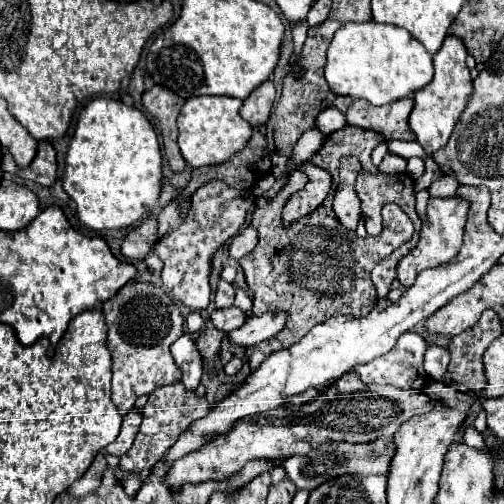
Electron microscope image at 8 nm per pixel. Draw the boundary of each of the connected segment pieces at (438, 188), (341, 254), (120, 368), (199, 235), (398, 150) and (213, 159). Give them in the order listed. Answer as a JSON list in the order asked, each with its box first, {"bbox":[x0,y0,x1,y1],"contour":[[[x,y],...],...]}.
[{"bbox":[428,176,458,198],"contour":[[[446,176],[446,178],[438,180],[438,182],[434,182],[428,188],[428,192],[430,192],[432,198],[450,198],[450,196],[456,194],[456,188],[458,188],[458,182],[452,176]]]},{"bbox":[240,172,414,370],"contour":[[[292,172],[284,188],[276,194],[274,202],[268,208],[256,208],[252,212],[250,226],[258,232],[258,244],[256,248],[240,260],[240,266],[246,274],[246,284],[254,290],[254,314],[264,314],[274,308],[282,308],[288,312],[288,324],[284,332],[278,332],[278,336],[256,344],[256,350],[262,350],[264,354],[248,354],[248,364],[252,370],[256,370],[272,352],[288,348],[296,344],[310,328],[316,324],[336,316],[366,316],[372,312],[376,304],[376,288],[370,280],[372,268],[392,254],[400,244],[408,242],[414,234],[412,220],[408,216],[392,216],[388,218],[390,226],[384,226],[384,232],[380,236],[366,236],[358,238],[356,232],[344,228],[334,210],[334,188],[326,196],[320,208],[316,208],[310,216],[304,216],[302,220],[296,220],[290,228],[282,226],[282,206],[284,202],[298,190],[304,188],[306,176],[300,172]]]},{"bbox":[102,282,184,416],"contour":[[[130,282],[118,296],[102,304],[102,314],[108,326],[108,350],[112,354],[112,402],[124,416],[132,410],[136,398],[152,394],[156,388],[176,384],[182,370],[176,366],[170,344],[184,334],[184,318],[180,306],[150,282]]]},{"bbox":[154,180,252,310],"contour":[[[220,180],[206,182],[194,192],[182,226],[172,234],[162,236],[162,240],[154,246],[154,254],[164,262],[162,282],[178,302],[192,310],[204,310],[210,302],[210,260],[218,246],[238,234],[238,228],[244,224],[246,212],[252,206],[252,196],[246,200],[242,200],[242,196],[242,192],[234,194],[234,188],[226,186]]]},{"bbox":[386,140,428,160],"contour":[[[388,140],[386,142],[388,144],[388,148],[390,148],[390,152],[392,154],[396,154],[396,156],[402,156],[402,158],[412,158],[412,156],[420,156],[422,160],[424,158],[428,158],[426,154],[424,154],[424,150],[422,150],[422,146],[418,144],[418,142],[404,142],[404,140]]]},{"bbox":[178,96,252,168],"contour":[[[198,96],[182,106],[178,116],[178,146],[188,166],[200,168],[222,164],[246,148],[252,138],[252,126],[240,116],[240,108],[242,100],[226,96]]]}]

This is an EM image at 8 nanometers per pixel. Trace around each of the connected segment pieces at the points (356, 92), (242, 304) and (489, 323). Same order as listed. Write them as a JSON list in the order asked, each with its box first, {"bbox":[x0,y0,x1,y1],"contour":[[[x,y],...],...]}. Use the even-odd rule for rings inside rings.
[{"bbox":[324,20,434,106],"contour":[[[374,20],[366,24],[350,22],[338,28],[330,42],[324,76],[332,92],[384,106],[402,98],[412,98],[418,90],[426,88],[434,78],[434,64],[424,44],[404,28]]]},{"bbox":[236,288,252,314],"contour":[[[236,288],[236,306],[238,306],[244,314],[250,314],[250,312],[252,312],[252,298],[246,294],[244,288]]]},{"bbox":[444,310,502,398],"contour":[[[486,310],[486,312],[482,312],[480,320],[470,330],[454,336],[450,340],[452,348],[448,346],[448,350],[452,350],[452,352],[450,352],[450,364],[448,364],[448,374],[446,374],[444,384],[448,384],[448,386],[452,384],[456,390],[460,390],[460,392],[464,392],[468,396],[480,398],[480,392],[482,392],[482,388],[486,384],[482,354],[500,336],[500,332],[502,332],[502,324],[498,320],[498,314],[494,314],[494,310]]]}]

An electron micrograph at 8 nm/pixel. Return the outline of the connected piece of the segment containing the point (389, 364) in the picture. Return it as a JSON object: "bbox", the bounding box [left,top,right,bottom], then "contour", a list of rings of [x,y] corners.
{"bbox":[354,332,428,388],"contour":[[[406,332],[388,354],[374,358],[368,366],[362,364],[362,368],[354,368],[354,372],[360,374],[366,384],[422,388],[422,384],[428,380],[422,368],[426,348],[428,346],[420,334]]]}

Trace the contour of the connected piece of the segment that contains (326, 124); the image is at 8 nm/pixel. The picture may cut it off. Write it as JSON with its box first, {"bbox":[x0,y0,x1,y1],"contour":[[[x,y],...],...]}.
{"bbox":[318,106,348,134],"contour":[[[334,106],[332,108],[326,108],[320,116],[318,116],[318,130],[322,134],[330,134],[330,132],[336,132],[340,128],[344,128],[348,122],[344,118],[344,114],[340,110],[336,110]]]}

